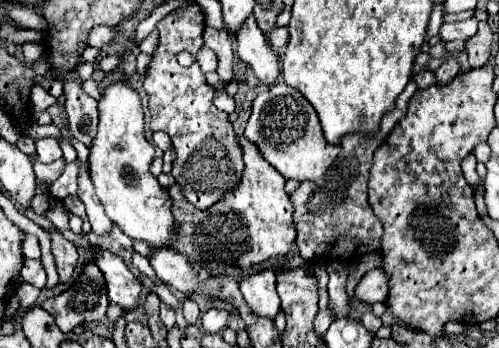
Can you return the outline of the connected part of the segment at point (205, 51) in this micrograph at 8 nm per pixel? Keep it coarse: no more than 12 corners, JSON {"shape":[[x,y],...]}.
{"shape":[[205,45],[197,53],[204,74],[216,71],[217,56]]}

